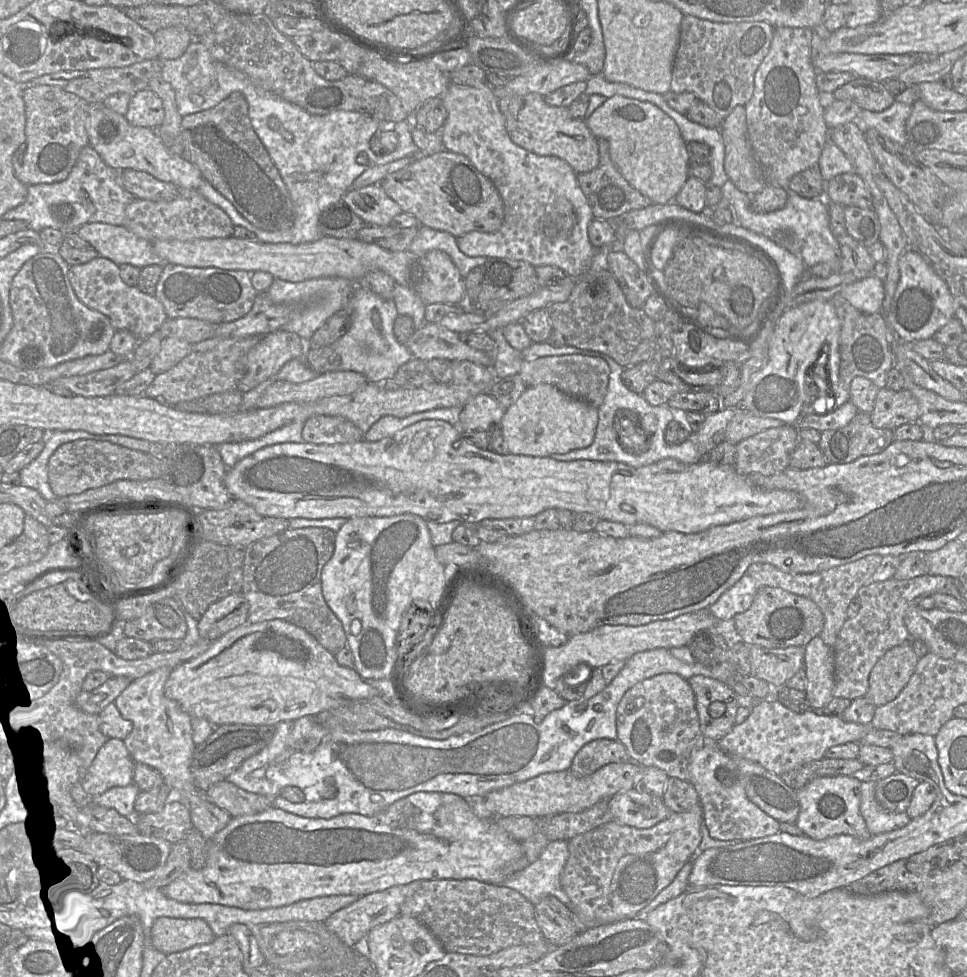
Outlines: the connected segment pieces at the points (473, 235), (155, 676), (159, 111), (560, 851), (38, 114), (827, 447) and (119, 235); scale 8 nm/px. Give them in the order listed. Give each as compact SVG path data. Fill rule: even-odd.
M450 84L441 98L447 110L447 118L440 131L446 150L466 156L495 185L504 204L504 220L500 229L491 233L471 231L458 237L460 251L471 257L521 260L534 267L557 266L572 278L585 274L596 250L588 237L588 226L594 216L577 182L577 173L561 158L540 156L512 142L505 117L498 107L498 98L488 84L482 87Z
M162 667L131 681L113 703L120 715L132 724L131 732L123 739L130 758L135 763L148 765L158 771L174 793L174 798L190 807L206 799L206 796L196 787L191 772L192 756L196 748L192 717L164 693L170 672L171 668Z
M149 89L141 90L132 95L125 117L132 126L157 130L165 117L162 100Z
M550 841L535 862L499 885L518 891L534 905L544 897L554 896L569 906L569 898L560 882L568 856L568 841Z
M48 85L25 86L23 99L26 139L12 157L15 175L27 186L64 181L81 150L89 145L87 123L93 106L75 94Z
M858 412L846 426L821 432L818 446L828 464L846 464L882 452L894 441L893 432L875 427L870 413Z
M100 222L88 223L76 232L99 253L115 264L130 264L140 269L150 265L164 267L169 262L161 258L152 243L144 240L123 225Z

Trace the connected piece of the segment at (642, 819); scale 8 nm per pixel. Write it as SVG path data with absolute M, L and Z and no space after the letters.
M635 788L611 797L609 809L613 821L638 829L649 829L672 814L663 798Z

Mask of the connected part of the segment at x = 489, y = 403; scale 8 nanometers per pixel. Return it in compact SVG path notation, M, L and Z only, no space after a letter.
M488 392L480 393L463 406L458 428L461 432L498 429L505 412Z

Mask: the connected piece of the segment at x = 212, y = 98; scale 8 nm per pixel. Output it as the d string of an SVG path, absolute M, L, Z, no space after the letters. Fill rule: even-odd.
M193 40L181 57L161 60L161 75L163 80L174 88L178 112L182 117L209 110L235 91L245 96L255 133L265 146L289 191L295 214L293 225L285 231L261 230L246 220L207 180L204 179L198 191L209 202L220 207L235 226L253 232L264 243L297 245L317 241L323 237L318 226L321 212L330 205L340 202L354 180L366 169L404 157L419 156L419 148L412 139L412 124L407 119L391 125L357 111L337 110L326 115L310 114L301 107L260 89L242 71L215 61L200 40ZM191 57L197 57L200 67L200 75L193 81L189 81L184 72L184 67ZM194 93L203 97L203 104L196 105L192 102L191 95ZM271 117L279 120L281 123L279 128L276 125L273 127L269 125ZM384 126L391 126L395 131L398 146L392 152L377 155L371 150L370 139L374 135L379 135Z

